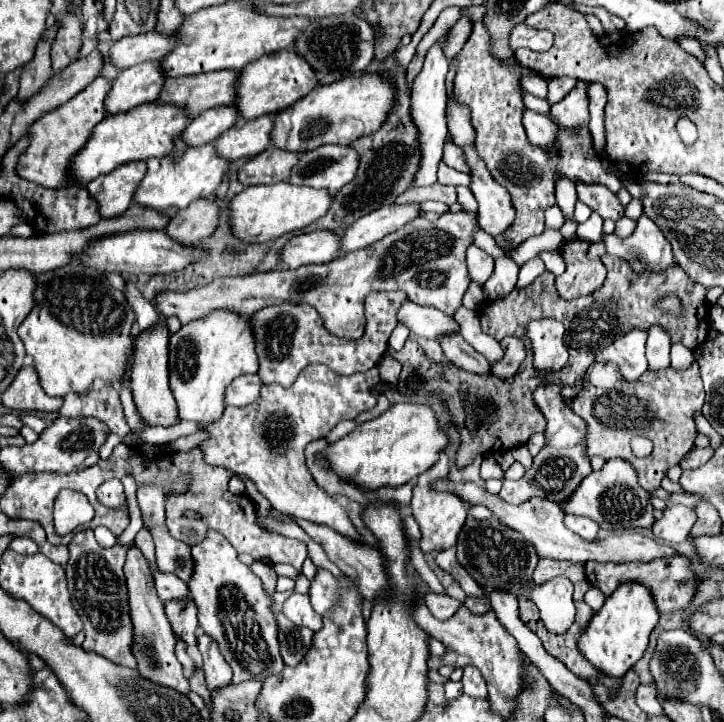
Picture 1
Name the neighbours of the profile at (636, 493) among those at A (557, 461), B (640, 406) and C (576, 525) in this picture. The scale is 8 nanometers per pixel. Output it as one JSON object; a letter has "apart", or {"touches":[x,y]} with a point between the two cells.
{"A":{"touches":[576,487]},"B":{"touches":[634,469]},"C":{"touches":[585,516]}}

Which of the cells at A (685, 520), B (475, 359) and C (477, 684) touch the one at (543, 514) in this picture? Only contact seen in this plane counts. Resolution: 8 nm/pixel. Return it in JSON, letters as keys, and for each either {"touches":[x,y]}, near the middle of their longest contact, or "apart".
{"A":{"touches":[660,541]},"B":"apart","C":"apart"}

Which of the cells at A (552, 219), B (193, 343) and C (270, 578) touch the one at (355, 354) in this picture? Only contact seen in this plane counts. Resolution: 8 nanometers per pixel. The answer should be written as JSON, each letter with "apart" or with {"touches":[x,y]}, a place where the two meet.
{"A":"apart","B":{"touches":[254,344]},"C":"apart"}

